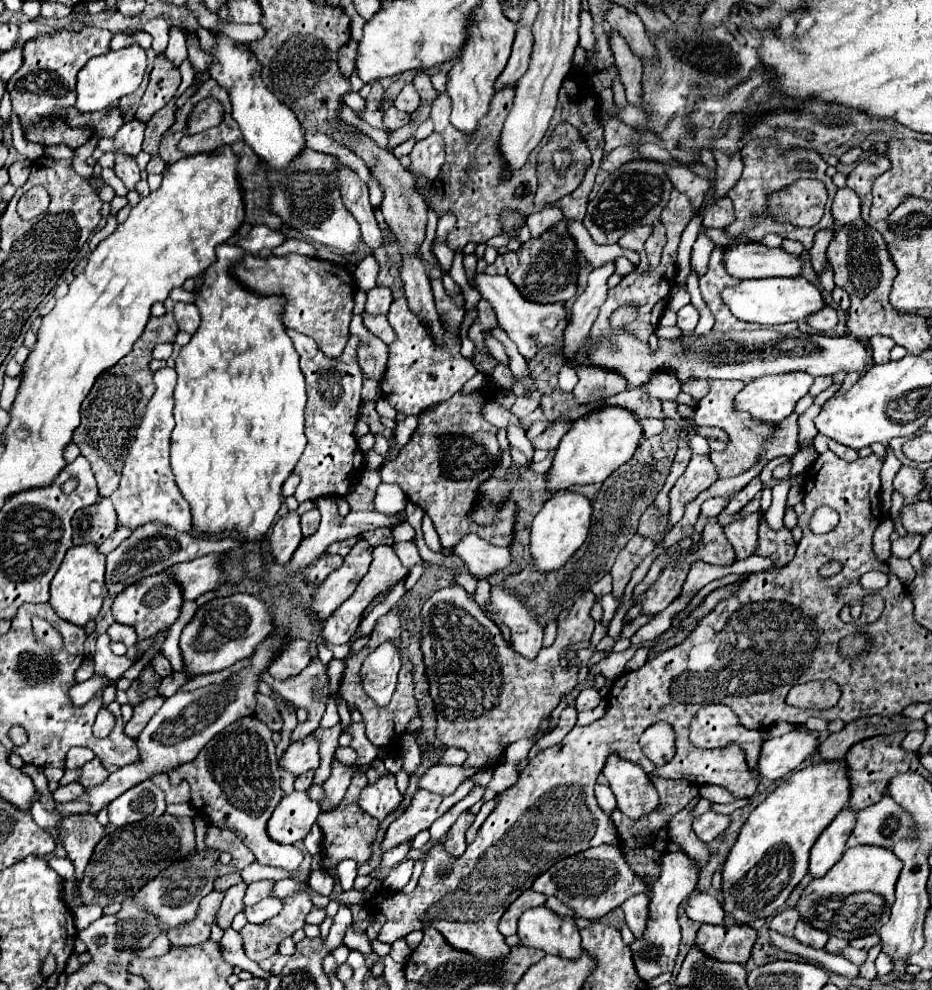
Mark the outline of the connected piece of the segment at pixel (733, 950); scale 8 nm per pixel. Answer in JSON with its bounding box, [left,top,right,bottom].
[694,925,756,963]

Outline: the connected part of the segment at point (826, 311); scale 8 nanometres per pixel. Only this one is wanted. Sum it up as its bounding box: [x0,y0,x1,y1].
[808,307,838,333]

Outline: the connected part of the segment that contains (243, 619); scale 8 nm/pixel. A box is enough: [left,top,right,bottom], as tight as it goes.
[180,593,274,675]

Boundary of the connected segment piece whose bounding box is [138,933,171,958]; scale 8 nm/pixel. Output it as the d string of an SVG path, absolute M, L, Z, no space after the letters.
M161 933L146 949L138 951L139 957L150 958L166 954L171 947L171 943L165 933Z

